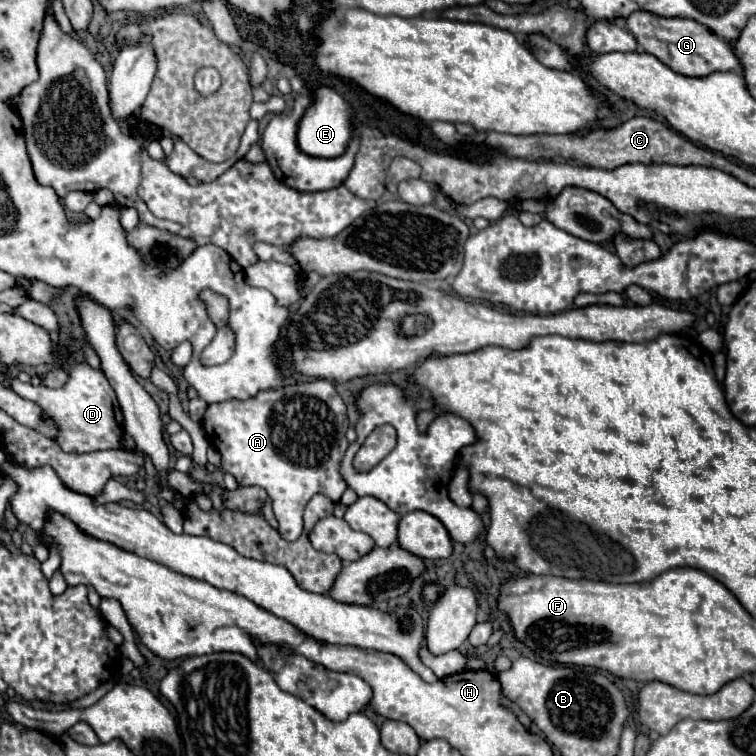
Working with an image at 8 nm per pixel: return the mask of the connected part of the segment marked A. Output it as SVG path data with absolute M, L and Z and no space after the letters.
M312 380L266 390L246 402L228 400L210 404L202 418L202 428L212 446L216 446L220 452L224 472L230 472L240 486L260 486L268 492L278 520L278 532L284 540L298 540L302 534L304 506L316 492L328 496L332 502L338 502L346 490L346 482L338 472L338 460L348 448L348 440L344 436L348 428L348 416L342 398L328 380Z

